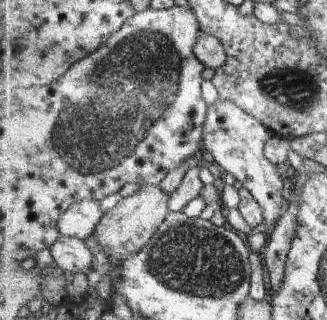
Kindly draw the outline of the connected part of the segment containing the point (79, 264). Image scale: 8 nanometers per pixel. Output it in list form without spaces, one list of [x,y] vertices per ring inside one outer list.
[[[63,235],[54,246],[51,246],[46,257],[52,259],[66,275],[75,272],[87,275],[93,270],[95,262],[93,252],[85,240]]]

